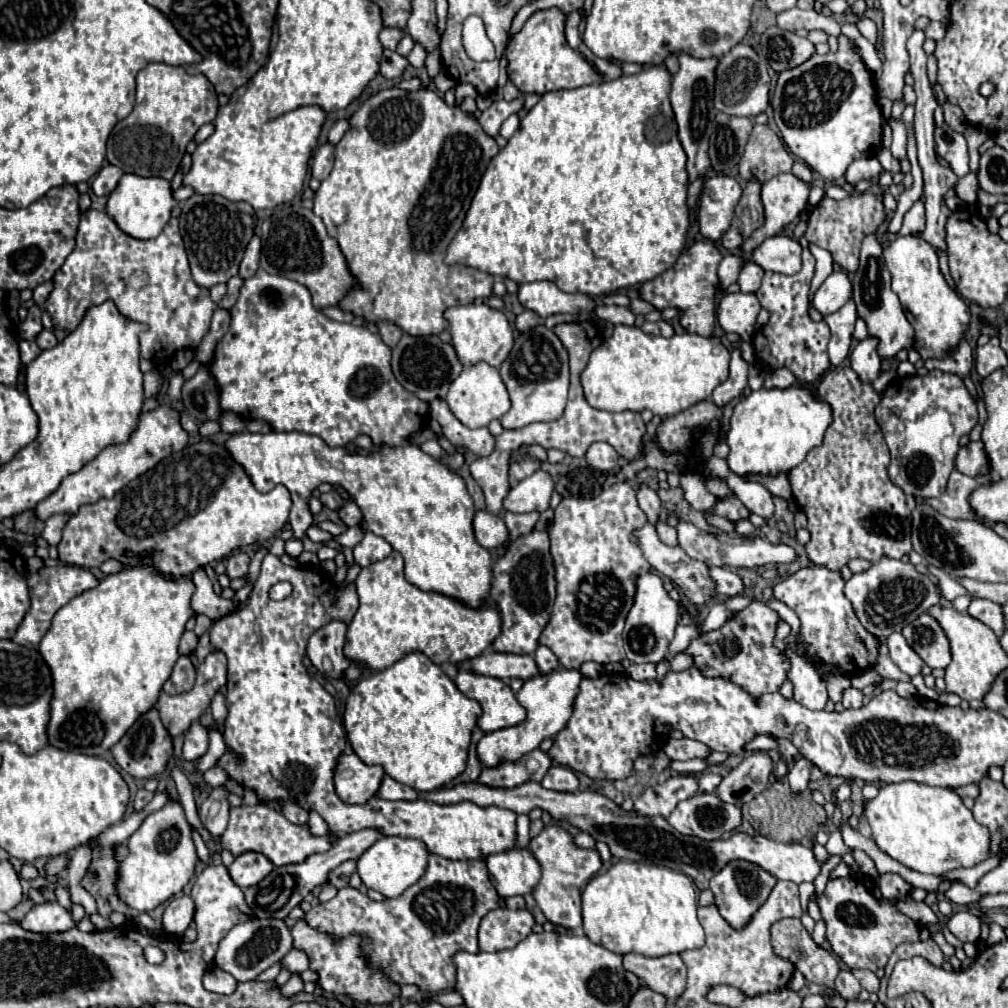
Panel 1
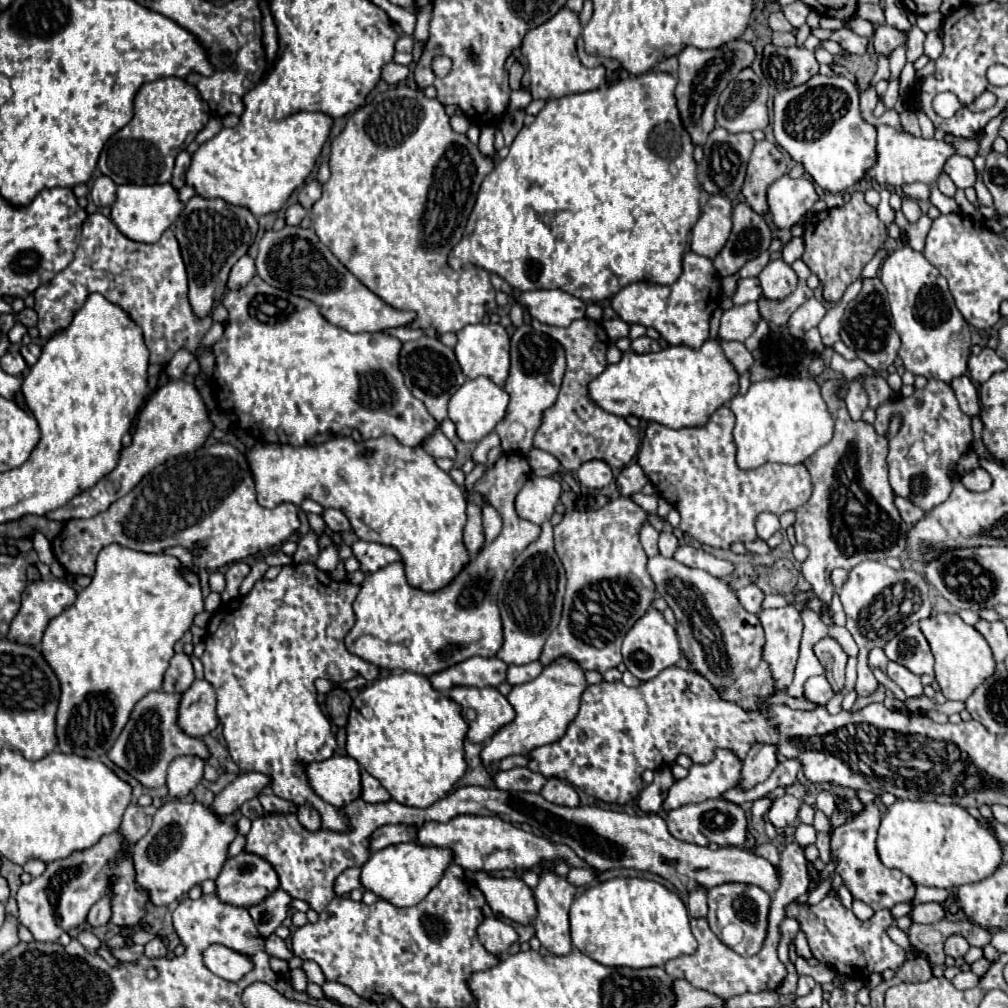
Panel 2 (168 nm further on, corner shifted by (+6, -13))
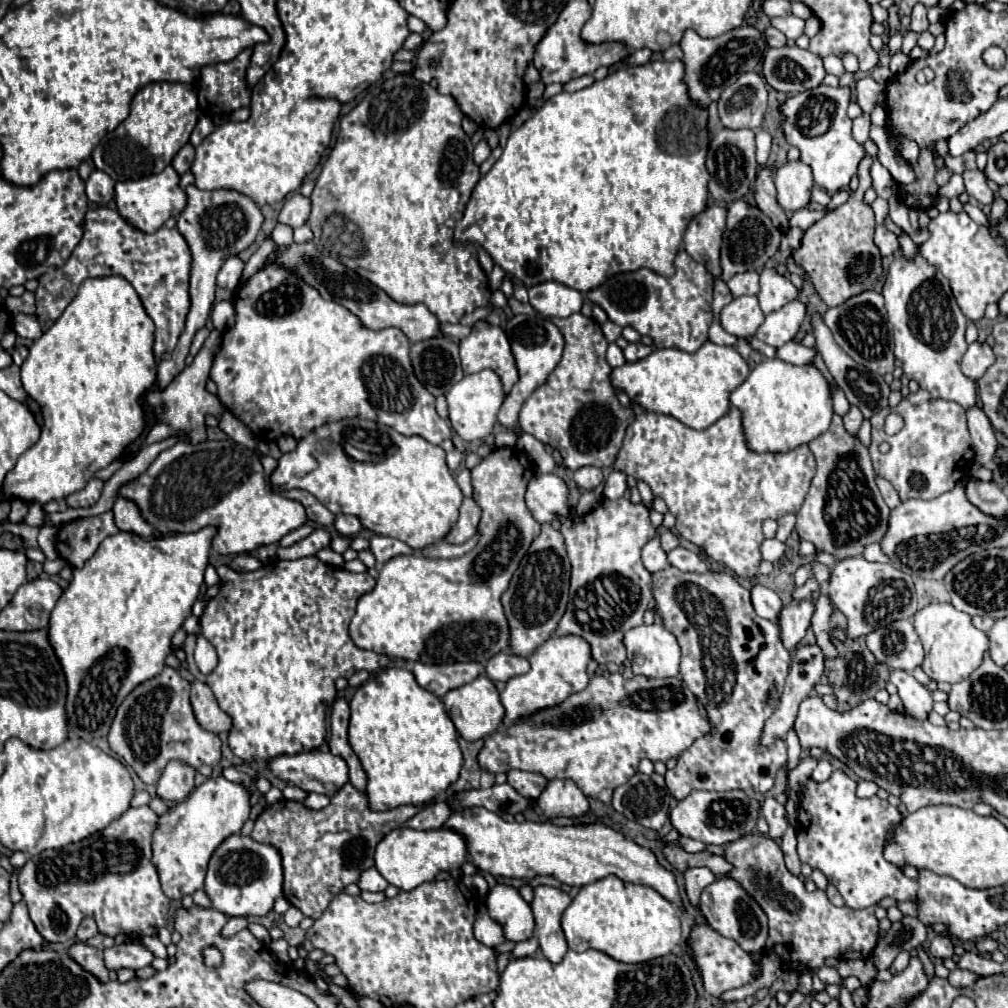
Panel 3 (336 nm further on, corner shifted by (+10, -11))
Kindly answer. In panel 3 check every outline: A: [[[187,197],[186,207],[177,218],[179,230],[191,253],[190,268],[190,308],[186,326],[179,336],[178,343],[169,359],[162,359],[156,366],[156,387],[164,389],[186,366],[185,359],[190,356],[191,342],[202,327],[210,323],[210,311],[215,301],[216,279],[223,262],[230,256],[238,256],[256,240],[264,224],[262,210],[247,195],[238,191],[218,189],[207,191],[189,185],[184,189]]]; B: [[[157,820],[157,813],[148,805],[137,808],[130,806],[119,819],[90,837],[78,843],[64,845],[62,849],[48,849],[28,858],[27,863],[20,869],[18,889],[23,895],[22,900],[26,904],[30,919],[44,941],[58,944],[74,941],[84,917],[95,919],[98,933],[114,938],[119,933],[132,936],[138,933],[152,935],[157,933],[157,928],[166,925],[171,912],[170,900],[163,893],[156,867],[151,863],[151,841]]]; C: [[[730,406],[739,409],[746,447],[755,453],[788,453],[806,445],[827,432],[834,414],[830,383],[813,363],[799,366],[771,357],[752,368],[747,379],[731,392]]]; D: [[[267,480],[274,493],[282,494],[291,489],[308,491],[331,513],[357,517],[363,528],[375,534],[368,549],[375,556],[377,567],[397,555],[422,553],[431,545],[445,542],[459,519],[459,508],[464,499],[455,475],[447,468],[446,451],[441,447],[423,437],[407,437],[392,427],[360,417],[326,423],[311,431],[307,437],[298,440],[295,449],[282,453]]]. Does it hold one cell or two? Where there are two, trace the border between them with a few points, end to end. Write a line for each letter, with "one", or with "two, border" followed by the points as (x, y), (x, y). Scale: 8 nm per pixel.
A: one
B: one
C: one
D: two, border (375, 534), (398, 538), (417, 552)

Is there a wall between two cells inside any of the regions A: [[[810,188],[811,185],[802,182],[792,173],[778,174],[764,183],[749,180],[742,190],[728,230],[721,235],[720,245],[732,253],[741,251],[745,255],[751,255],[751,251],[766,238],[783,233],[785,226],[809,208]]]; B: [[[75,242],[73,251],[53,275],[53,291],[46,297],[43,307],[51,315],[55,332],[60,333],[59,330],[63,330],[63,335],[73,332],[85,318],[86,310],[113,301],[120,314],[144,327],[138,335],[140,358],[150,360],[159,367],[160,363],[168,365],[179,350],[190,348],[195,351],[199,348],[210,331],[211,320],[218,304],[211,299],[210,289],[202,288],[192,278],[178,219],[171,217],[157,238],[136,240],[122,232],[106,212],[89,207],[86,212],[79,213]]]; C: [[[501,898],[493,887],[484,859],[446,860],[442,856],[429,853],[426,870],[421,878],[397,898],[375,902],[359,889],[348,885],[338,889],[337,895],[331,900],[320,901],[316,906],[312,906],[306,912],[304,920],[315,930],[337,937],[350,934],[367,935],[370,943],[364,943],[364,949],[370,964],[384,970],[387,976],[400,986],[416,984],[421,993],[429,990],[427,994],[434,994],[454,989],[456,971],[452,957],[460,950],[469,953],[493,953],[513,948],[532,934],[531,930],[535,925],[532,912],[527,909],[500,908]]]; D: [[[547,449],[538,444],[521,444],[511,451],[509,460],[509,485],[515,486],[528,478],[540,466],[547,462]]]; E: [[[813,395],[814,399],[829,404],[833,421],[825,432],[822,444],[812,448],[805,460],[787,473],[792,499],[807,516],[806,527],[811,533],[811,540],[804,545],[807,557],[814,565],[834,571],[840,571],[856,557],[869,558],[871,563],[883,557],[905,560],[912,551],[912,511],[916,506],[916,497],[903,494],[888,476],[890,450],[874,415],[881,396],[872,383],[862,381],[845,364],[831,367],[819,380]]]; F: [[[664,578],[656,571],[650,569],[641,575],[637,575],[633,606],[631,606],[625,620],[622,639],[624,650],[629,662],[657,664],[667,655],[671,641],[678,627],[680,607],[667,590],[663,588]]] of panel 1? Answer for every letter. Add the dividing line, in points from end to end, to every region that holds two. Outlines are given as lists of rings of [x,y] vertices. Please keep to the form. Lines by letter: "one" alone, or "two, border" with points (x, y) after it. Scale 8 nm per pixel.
A: two, border (762, 183), (759, 197), (763, 209), (763, 222), (737, 248), (738, 250)
B: one
C: two, border (499, 908), (491, 909), (480, 920), (477, 928), (477, 946), (479, 950)
D: two, border (510, 463), (520, 461), (523, 458), (531, 458), (541, 464)
E: one
F: one

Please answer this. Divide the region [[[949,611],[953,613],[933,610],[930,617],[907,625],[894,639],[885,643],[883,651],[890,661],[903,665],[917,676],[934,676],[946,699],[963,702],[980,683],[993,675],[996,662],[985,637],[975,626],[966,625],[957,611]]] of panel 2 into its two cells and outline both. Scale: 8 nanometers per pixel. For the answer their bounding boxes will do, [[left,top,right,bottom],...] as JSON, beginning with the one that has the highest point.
[[919,610,996,702],[883,622,934,676]]

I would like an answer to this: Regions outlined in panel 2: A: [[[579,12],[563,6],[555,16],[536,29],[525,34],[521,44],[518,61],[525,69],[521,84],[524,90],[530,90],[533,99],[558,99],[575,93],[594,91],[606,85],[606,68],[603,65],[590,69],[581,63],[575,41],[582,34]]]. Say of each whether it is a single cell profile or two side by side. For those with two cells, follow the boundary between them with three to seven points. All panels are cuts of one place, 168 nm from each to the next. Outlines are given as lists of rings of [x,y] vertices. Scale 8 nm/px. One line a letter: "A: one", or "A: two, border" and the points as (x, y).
A: one

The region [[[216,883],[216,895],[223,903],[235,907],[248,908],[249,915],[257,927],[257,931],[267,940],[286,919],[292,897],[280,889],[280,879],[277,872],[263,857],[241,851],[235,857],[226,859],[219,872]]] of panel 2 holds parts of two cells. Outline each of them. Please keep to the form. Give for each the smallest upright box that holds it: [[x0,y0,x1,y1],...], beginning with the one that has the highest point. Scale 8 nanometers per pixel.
[[214,851,280,908],[248,889,292,940]]

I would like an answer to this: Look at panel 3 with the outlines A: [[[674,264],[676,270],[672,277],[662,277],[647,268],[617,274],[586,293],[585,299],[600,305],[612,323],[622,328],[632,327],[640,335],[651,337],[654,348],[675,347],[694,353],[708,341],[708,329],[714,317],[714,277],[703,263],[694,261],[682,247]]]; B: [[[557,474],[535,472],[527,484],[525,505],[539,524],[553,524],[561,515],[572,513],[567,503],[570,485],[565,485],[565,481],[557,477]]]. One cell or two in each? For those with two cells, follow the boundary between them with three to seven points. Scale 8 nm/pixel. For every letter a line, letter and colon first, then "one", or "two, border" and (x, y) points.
A: one
B: one

